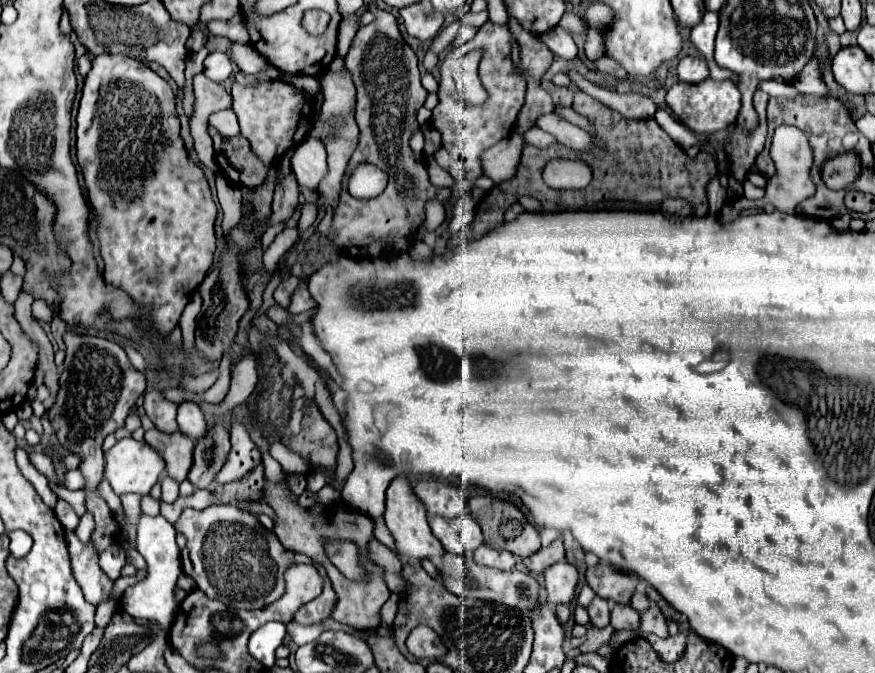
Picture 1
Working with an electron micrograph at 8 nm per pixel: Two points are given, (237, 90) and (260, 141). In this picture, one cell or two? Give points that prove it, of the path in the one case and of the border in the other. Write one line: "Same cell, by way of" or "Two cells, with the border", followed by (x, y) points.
Same cell, by way of (253, 115)

